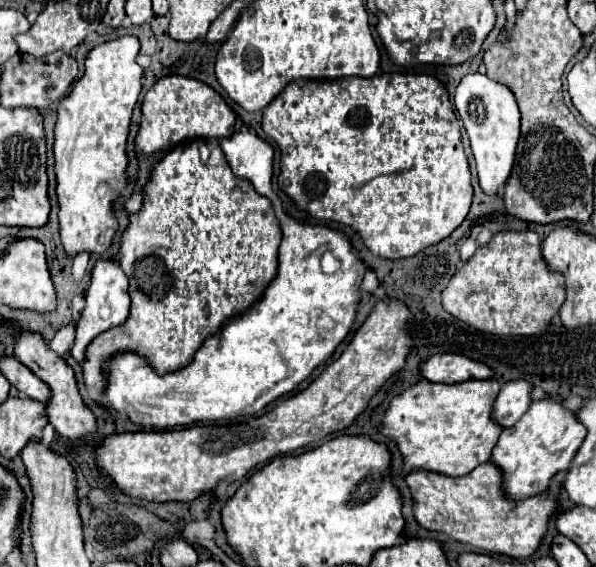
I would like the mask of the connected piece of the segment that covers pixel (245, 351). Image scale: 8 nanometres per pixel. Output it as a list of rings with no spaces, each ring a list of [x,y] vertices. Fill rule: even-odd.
[[[235,132],[229,138],[221,138],[219,144],[235,176],[249,178],[255,190],[271,200],[273,210],[281,222],[283,240],[279,246],[277,276],[267,286],[261,300],[257,300],[251,308],[247,308],[239,316],[227,320],[215,336],[209,336],[205,340],[205,344],[193,356],[191,364],[183,368],[159,376],[153,370],[153,366],[135,352],[119,352],[119,354],[113,354],[111,360],[105,362],[103,370],[107,374],[107,384],[105,384],[105,392],[101,398],[101,406],[107,408],[109,412],[125,414],[133,424],[139,424],[139,426],[163,430],[163,428],[175,428],[175,426],[189,426],[195,422],[223,420],[223,418],[239,416],[239,414],[257,414],[281,394],[291,392],[297,384],[301,384],[313,372],[313,368],[325,362],[335,352],[339,342],[347,336],[355,320],[355,312],[359,304],[359,284],[367,268],[353,254],[351,244],[345,238],[345,234],[333,228],[327,228],[327,226],[301,224],[283,212],[281,200],[271,188],[273,148],[269,142],[261,140],[259,136],[251,132]],[[325,250],[333,252],[335,258],[341,262],[335,274],[325,274],[321,270],[321,256],[325,254]]]

